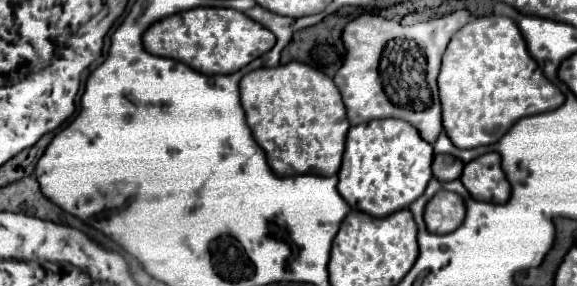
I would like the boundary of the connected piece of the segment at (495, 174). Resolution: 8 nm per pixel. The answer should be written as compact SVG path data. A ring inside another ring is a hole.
M487 152L465 164L461 182L475 200L507 202L511 196L511 186L501 170L501 156L497 152Z

